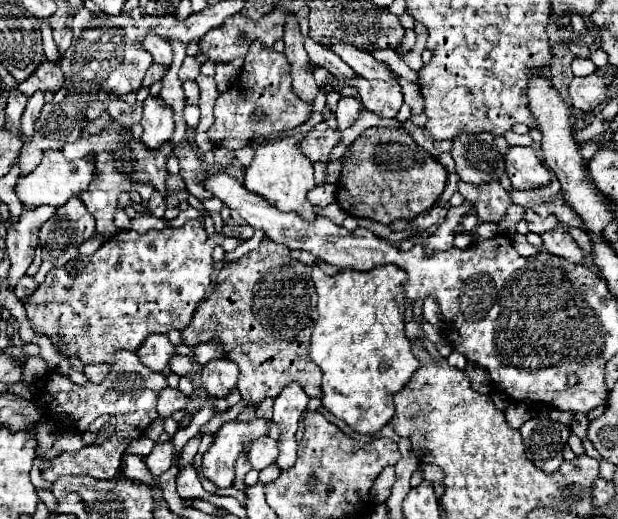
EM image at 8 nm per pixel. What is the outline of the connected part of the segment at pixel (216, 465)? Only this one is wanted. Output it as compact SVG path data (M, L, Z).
M272 419L228 421L214 433L214 443L204 453L202 473L218 487L230 487L234 479L234 463L242 447L258 437L268 435Z

